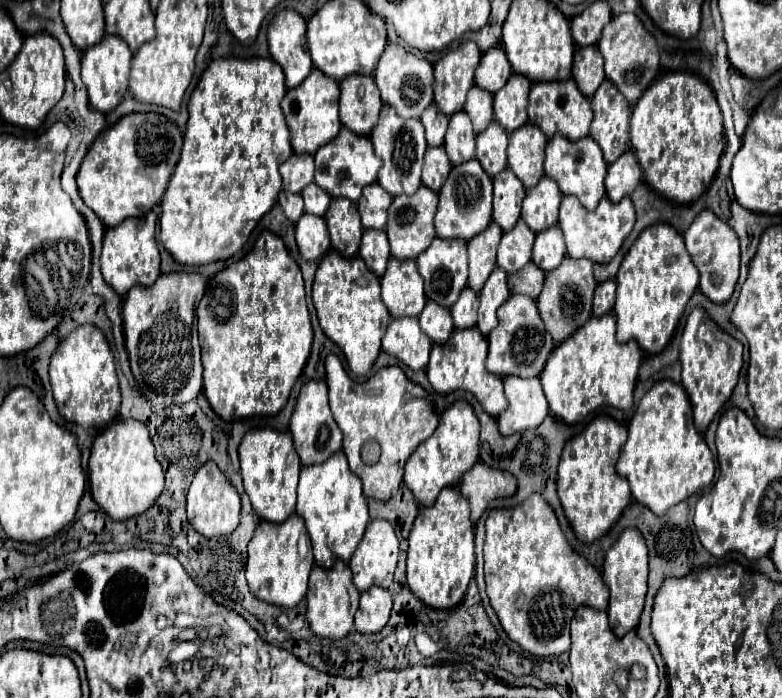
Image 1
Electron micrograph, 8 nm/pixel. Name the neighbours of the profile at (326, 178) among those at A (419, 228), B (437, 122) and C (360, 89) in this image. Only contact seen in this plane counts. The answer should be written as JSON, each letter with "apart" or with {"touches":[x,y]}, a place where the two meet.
{"A":"apart","B":"apart","C":{"touches":[354,132]}}

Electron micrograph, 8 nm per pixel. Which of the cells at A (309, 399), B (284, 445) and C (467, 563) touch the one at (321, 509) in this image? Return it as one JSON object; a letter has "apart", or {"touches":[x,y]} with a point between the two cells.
{"A":{"touches":[323,461]},"B":{"touches":[296,489]},"C":"apart"}

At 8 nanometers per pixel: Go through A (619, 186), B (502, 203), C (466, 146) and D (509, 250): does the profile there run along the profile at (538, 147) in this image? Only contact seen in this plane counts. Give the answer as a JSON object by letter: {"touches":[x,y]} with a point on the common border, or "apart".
{"A":"apart","B":{"touches":[517,177]},"C":"apart","D":"apart"}

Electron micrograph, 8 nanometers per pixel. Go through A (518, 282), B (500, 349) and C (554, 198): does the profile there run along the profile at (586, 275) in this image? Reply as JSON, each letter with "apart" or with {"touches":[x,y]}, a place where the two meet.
{"A":{"touches":[542,285]},"B":{"touches":[543,323]},"C":"apart"}

